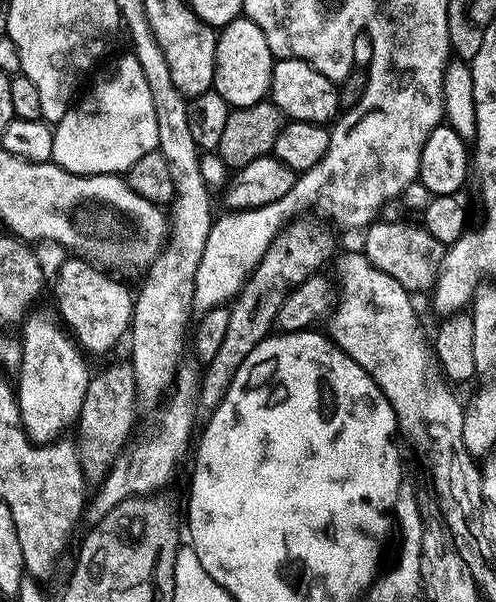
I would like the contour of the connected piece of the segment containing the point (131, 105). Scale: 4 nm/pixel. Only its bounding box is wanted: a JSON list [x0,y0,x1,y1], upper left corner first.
[52,55,159,176]

